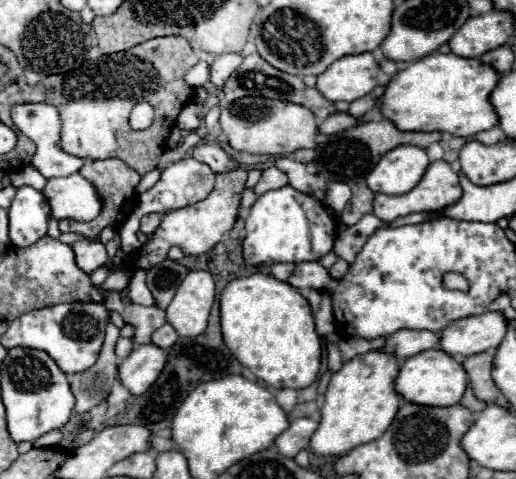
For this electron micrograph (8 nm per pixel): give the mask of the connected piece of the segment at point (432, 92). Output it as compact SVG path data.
M432 53L390 79L382 97L382 115L402 131L440 131L468 139L498 125L490 103L498 79L500 73L480 59Z

